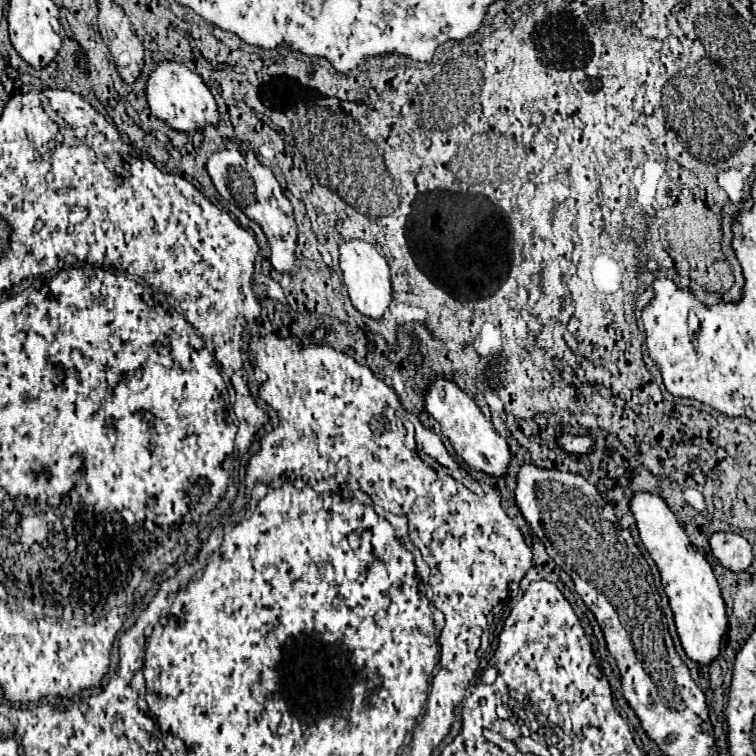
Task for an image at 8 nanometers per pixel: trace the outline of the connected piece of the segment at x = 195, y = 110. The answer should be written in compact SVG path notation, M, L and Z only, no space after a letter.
M158 61L146 81L146 99L152 115L166 121L176 131L196 131L202 129L204 125L218 123L218 109L214 95L202 81L202 77L184 63Z

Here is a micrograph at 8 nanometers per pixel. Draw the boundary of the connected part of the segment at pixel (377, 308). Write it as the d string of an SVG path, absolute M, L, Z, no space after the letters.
M342 241L340 243L340 269L342 269L342 281L348 289L352 305L374 319L380 319L386 311L386 307L392 301L390 291L390 269L386 259L376 251L374 245L364 241Z

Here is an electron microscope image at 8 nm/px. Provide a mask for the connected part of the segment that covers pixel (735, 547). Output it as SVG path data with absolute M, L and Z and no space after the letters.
M712 533L712 555L730 571L746 571L754 559L750 543L738 533Z

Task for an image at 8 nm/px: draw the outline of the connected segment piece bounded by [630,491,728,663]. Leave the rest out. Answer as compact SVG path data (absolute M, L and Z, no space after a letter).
M638 491L630 499L630 511L636 519L640 539L660 571L662 587L668 595L678 637L686 655L696 663L710 663L720 653L720 641L728 623L726 605L722 601L720 587L710 563L690 543L686 531L680 527L676 515L662 497Z

